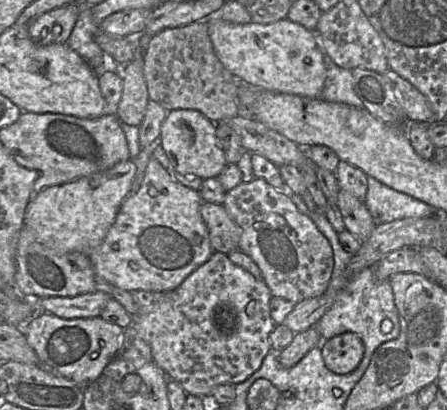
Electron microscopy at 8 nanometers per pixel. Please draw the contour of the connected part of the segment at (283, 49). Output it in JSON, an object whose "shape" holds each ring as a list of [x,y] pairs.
{"shape":[[[212,16],[207,23],[216,56],[240,82],[271,92],[320,98],[326,67],[316,32],[287,18],[271,24],[234,24]]]}

